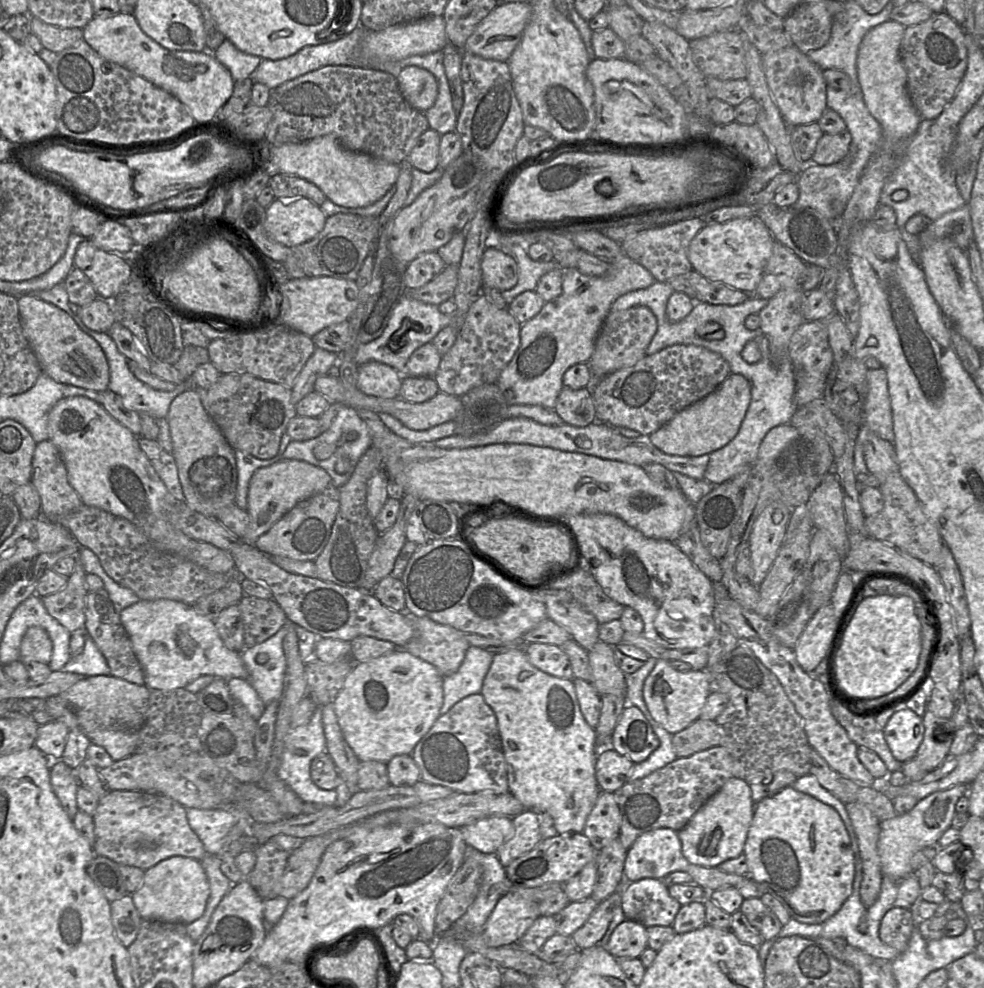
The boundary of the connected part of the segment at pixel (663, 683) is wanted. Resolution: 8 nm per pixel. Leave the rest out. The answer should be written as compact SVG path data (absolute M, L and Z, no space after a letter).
M657 660L643 685L643 699L652 717L669 733L675 734L700 718L709 691L706 670L675 670L666 660Z

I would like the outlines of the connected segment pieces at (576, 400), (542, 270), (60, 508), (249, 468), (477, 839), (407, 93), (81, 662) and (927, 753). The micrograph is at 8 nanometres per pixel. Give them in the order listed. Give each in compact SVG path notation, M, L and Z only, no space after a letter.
M564 386L555 410L564 423L571 426L586 427L597 421L591 387L573 390Z
M520 243L498 247L510 254L518 265L517 284L512 289L501 292L508 306L519 294L525 291L535 291L540 278L549 271L559 267L554 260L548 262L532 260L527 254L527 247Z
M50 439L36 444L30 483L41 500L41 516L57 522L84 505L68 482L67 470L57 447Z
M286 432L281 438L277 454L268 459L259 459L245 451L234 450L237 469L237 487L235 499L235 504L237 506L247 510L249 483L252 475L257 469L273 465L281 460L284 451L291 441L292 439L290 435L288 435Z
M490 816L464 826L461 829L468 847L491 854L510 838L513 832L512 818L507 816Z
M407 66L396 78L403 98L411 107L424 112L433 106L438 84L432 73L417 66Z
M90 636L85 639L83 651L77 656L72 656L61 671L86 677L110 674L105 657Z
M927 708L923 726L923 740L913 759L920 769L930 772L949 754L955 728L950 718L940 718Z

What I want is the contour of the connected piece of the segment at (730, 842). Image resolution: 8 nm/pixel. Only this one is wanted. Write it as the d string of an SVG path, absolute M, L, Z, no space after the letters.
M738 777L728 779L678 832L682 853L691 863L716 868L726 860L744 853L744 845L753 818L754 802L750 784Z

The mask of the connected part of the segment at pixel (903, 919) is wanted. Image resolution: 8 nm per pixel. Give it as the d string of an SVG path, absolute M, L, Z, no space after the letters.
M894 906L881 920L879 937L883 943L901 954L908 948L913 929L913 916L910 909Z

